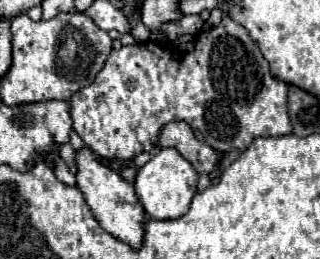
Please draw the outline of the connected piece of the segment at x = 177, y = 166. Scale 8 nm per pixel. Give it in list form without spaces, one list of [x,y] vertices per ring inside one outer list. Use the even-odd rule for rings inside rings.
[[[160,149],[144,167],[138,169],[134,187],[148,217],[178,219],[190,209],[190,201],[198,191],[198,171],[176,149]]]

